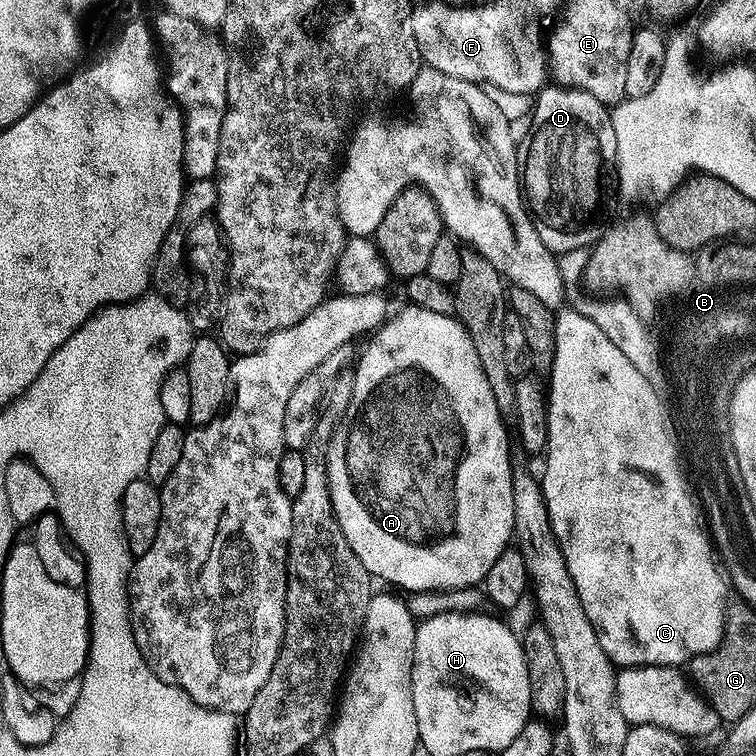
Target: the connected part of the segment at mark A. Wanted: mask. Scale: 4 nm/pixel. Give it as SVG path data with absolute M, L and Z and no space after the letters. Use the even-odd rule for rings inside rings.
M407 306L400 313L389 315L388 319L371 333L364 353L354 364L354 388L348 408L336 425L332 439L328 441L326 463L328 466L328 494L332 499L332 509L336 515L350 550L358 554L358 562L377 581L385 580L396 588L406 588L409 593L461 590L471 584L479 585L486 570L494 564L498 554L509 547L514 540L514 498L512 494L512 457L508 452L508 432L504 429L505 417L486 382L482 362L478 362L478 350L470 342L468 332L455 315L434 313L431 310Z

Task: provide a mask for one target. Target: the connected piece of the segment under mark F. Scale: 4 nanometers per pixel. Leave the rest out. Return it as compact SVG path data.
M424 4L421 8L413 7L410 12L410 35L414 41L415 51L419 59L429 68L442 70L442 74L450 74L450 78L462 78L471 80L478 85L489 86L493 84L496 88L501 88L504 92L509 92L512 96L528 96L540 91L546 84L546 48L543 43L536 48L536 60L516 60L512 54L512 48L508 46L508 36L506 30L496 30L500 24L492 26L492 30L482 26L482 16L472 14L472 6L462 6L455 8L452 4Z

